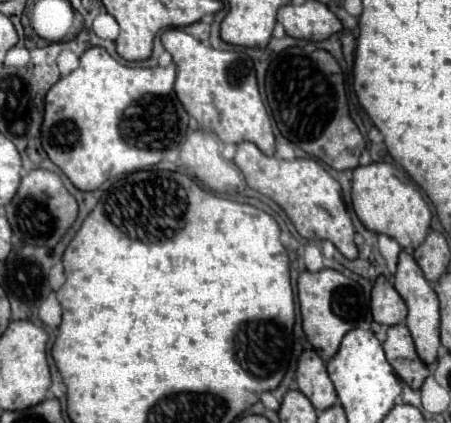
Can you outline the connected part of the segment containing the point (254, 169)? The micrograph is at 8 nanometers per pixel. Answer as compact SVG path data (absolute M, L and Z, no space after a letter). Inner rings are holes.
M240 143L232 161L244 173L248 187L260 191L262 195L278 203L302 237L320 241L328 239L346 259L358 257L358 249L354 245L354 225L342 203L340 183L316 159L304 157L284 161L278 157L264 155L254 143Z

